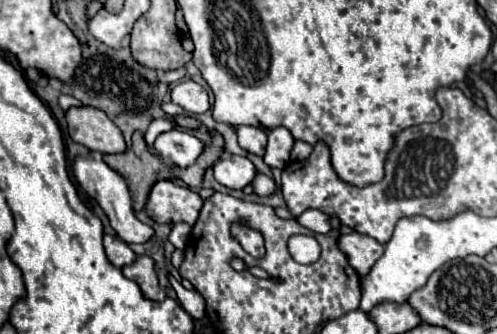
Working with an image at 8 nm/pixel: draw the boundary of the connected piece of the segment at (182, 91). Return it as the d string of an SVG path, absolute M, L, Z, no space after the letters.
M191 79L177 83L171 89L171 97L173 97L173 103L181 105L187 113L193 113L193 115L205 113L211 107L207 91L199 83L195 83Z

